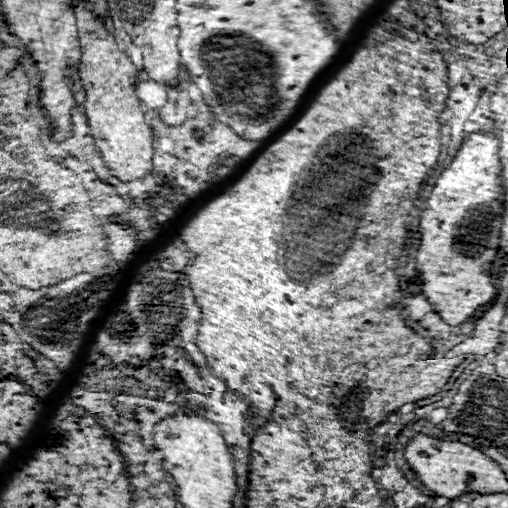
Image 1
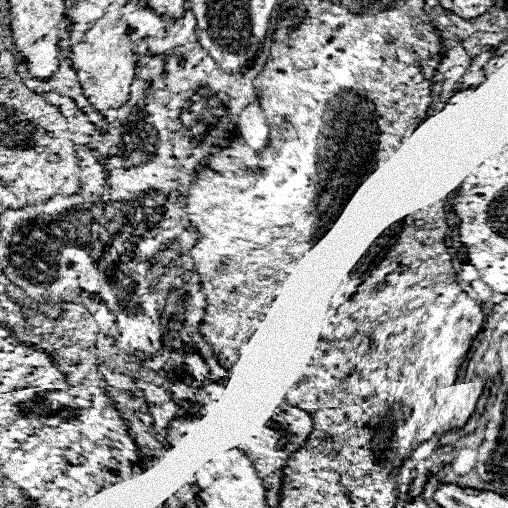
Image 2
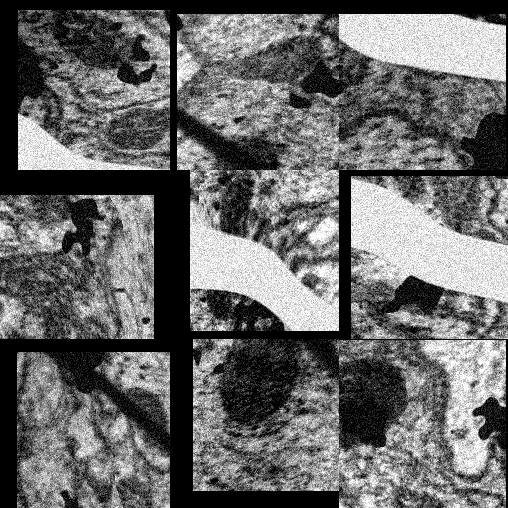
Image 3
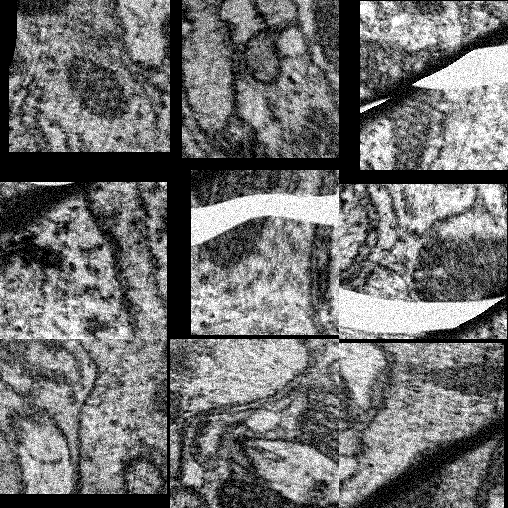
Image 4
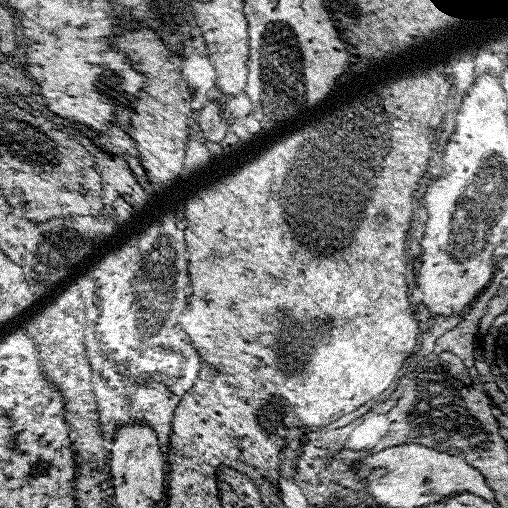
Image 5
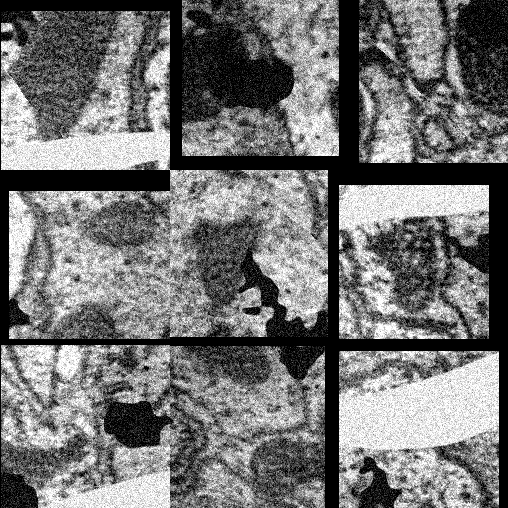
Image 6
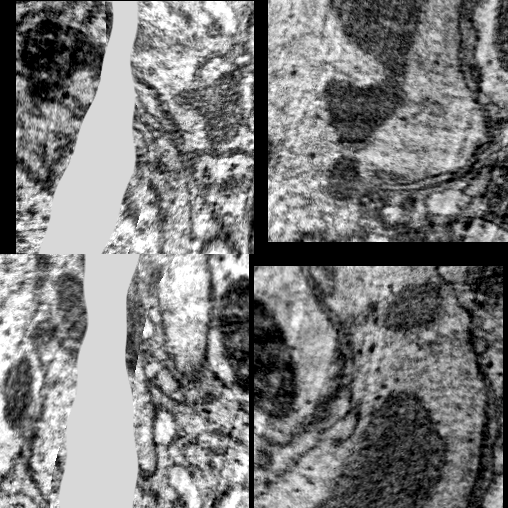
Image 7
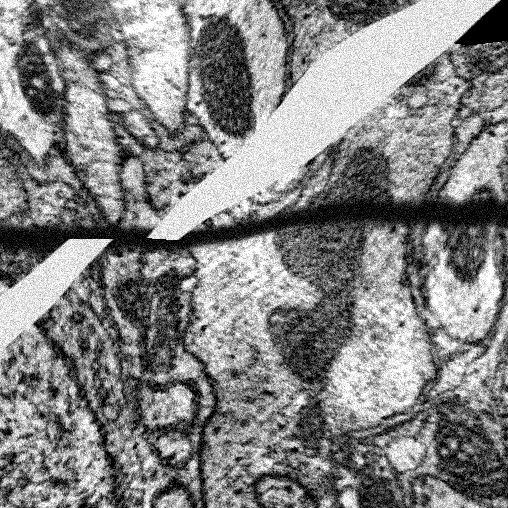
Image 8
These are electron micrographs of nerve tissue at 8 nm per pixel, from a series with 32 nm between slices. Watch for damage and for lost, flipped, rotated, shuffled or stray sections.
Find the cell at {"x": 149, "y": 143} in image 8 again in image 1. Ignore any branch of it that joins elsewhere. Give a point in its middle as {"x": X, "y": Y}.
{"x": 176, "y": 111}

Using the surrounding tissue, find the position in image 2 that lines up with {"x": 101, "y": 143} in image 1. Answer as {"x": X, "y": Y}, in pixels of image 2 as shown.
{"x": 82, "y": 74}

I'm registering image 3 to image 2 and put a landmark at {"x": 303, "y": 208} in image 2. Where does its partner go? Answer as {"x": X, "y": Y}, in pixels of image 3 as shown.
{"x": 209, "y": 394}

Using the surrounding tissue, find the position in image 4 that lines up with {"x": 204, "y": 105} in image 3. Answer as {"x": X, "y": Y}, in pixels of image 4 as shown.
{"x": 397, "y": 403}

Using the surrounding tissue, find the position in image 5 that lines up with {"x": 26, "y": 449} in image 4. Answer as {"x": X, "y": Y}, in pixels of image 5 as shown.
{"x": 116, "y": 443}

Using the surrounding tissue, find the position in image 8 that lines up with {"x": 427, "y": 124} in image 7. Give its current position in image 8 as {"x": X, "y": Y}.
{"x": 375, "y": 351}

